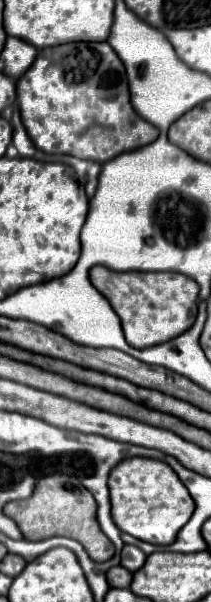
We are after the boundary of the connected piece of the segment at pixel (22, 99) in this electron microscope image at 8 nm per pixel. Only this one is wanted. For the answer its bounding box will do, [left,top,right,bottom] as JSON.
[16,41,158,163]

